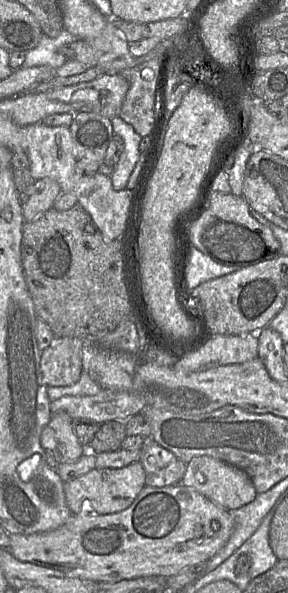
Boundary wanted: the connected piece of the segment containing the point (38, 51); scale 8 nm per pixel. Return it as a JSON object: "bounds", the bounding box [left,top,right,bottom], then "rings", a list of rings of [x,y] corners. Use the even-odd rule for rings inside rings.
{"bounds":[21,29,81,70],"rings":[[[65,29],[55,38],[43,34],[39,44],[26,52],[26,58],[21,68],[49,66],[54,70],[58,69],[67,61],[64,55],[60,53],[60,49],[76,40],[81,39]]]}

